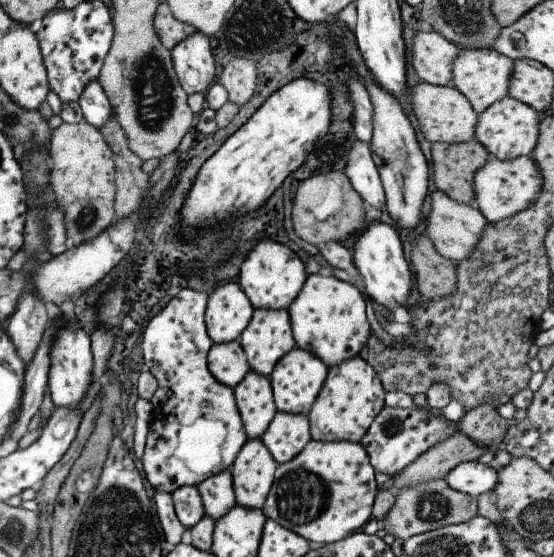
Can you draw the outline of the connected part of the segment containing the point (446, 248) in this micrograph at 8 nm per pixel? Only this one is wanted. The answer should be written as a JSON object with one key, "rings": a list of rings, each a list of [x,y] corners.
{"rings":[[[437,189],[431,192],[429,196],[429,208],[423,234],[427,236],[435,250],[443,258],[454,263],[466,259],[473,252],[478,243],[478,236],[482,235],[482,230],[487,224],[479,209],[469,202],[454,201]]]}

